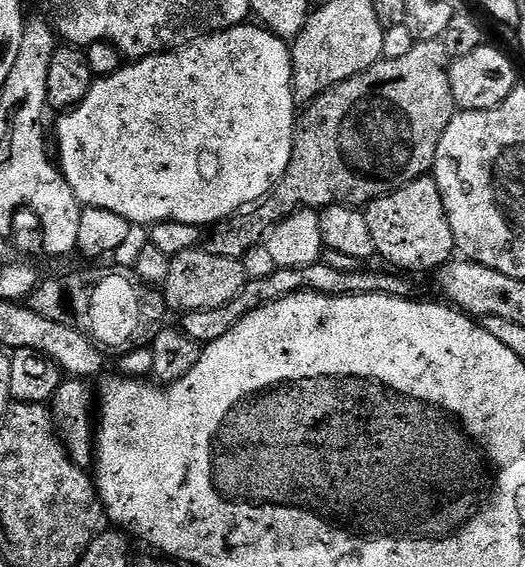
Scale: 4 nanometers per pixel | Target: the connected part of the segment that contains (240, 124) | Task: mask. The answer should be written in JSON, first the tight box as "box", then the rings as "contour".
{"box":[56,24,298,228],"contour":[[[259,24],[231,26],[229,30],[201,36],[178,50],[152,54],[149,58],[121,65],[118,72],[109,74],[107,78],[96,78],[86,100],[78,103],[76,109],[61,113],[59,118],[60,123],[56,126],[56,146],[60,149],[58,169],[70,184],[81,207],[114,212],[129,224],[145,228],[155,227],[162,222],[208,228],[269,197],[272,189],[284,178],[292,159],[292,138],[296,134],[298,121],[298,103],[296,95],[292,93],[292,51],[285,39]]]}

